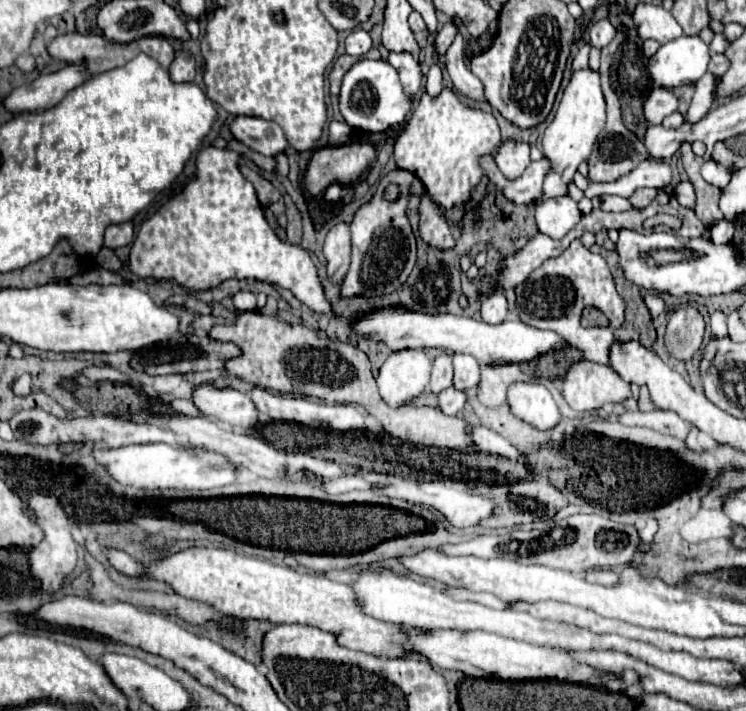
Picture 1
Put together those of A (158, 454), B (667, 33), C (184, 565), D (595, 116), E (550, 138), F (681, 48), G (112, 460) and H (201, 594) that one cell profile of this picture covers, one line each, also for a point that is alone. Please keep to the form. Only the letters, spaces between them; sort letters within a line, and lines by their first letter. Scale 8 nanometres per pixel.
A G
B
C H
D E
F

